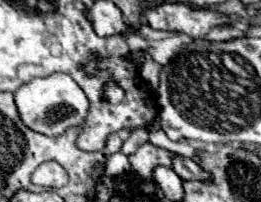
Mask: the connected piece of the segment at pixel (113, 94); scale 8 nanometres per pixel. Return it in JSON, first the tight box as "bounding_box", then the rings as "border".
{"bounding_box":[102,84,124,104],"border":[[[106,84],[106,92],[102,92],[102,98],[106,102],[112,102],[112,104],[118,104],[124,100],[124,90],[118,86],[118,84]]]}

